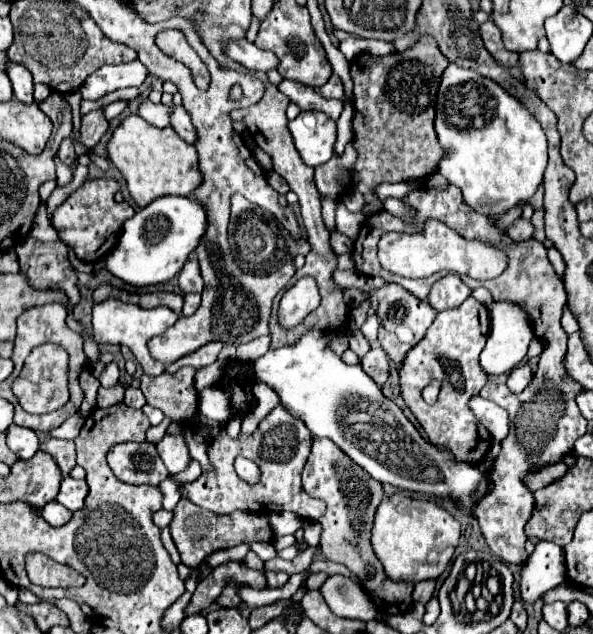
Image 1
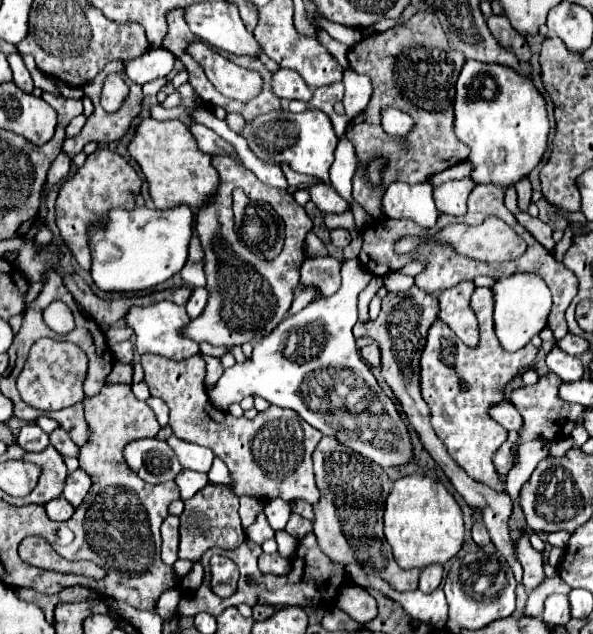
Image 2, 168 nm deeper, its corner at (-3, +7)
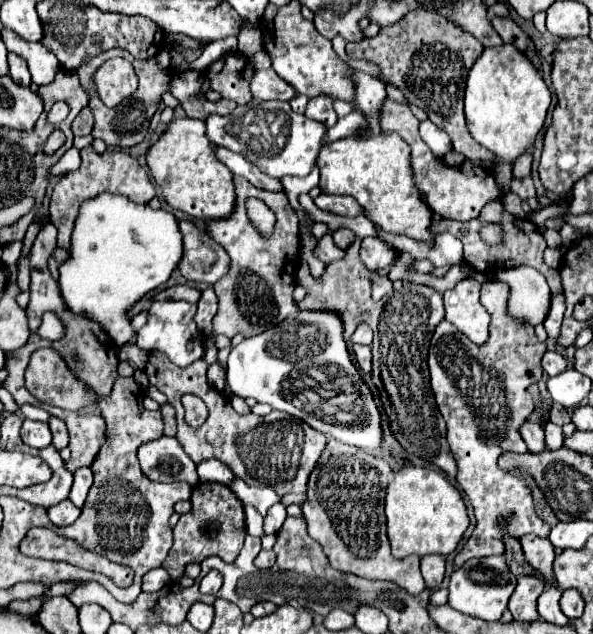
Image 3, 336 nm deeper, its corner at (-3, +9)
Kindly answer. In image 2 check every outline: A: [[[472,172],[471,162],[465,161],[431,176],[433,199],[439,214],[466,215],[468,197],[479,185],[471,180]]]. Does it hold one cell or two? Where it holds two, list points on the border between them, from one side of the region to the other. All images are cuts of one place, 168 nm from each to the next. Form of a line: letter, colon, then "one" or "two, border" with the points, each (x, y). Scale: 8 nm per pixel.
A: two, border (470, 178), (451, 178), (433, 186)

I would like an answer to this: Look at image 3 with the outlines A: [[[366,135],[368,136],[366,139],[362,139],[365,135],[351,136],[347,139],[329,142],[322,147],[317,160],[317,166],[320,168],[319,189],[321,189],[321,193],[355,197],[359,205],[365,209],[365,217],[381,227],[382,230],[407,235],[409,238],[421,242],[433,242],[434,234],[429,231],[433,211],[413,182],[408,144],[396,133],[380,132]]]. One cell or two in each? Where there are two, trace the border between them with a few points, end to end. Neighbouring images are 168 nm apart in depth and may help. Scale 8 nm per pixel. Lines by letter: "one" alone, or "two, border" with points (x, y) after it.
A: one

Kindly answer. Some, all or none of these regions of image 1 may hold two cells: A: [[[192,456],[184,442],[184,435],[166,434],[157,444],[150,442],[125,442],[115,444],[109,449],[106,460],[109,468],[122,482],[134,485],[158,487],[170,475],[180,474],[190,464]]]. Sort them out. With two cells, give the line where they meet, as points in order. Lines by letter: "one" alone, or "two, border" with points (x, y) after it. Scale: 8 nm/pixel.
A: two, border (155, 444), (156, 452), (170, 474)

